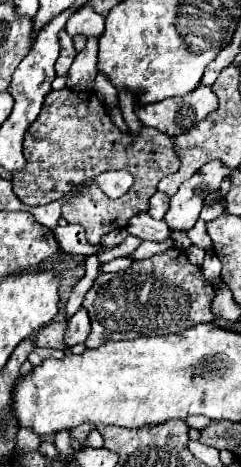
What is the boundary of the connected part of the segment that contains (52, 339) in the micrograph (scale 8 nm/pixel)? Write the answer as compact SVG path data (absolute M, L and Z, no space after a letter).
M52 321L46 327L42 327L38 333L34 333L34 343L36 347L50 347L50 349L64 349L70 351L70 347L66 347L62 343L66 331L66 321Z

